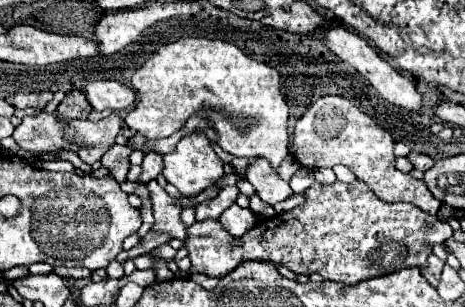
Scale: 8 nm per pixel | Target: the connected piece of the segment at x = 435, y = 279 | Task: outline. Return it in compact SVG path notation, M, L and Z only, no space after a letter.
M430 254L430 258L428 258L428 266L422 268L422 276L424 276L424 278L426 278L434 288L436 288L438 282L440 282L442 268L444 268L444 262L442 262L438 256Z

